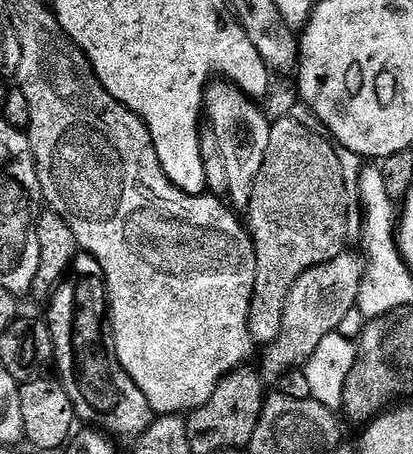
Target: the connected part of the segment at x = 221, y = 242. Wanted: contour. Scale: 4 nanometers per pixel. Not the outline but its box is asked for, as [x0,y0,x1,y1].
[38,162,256,416]

